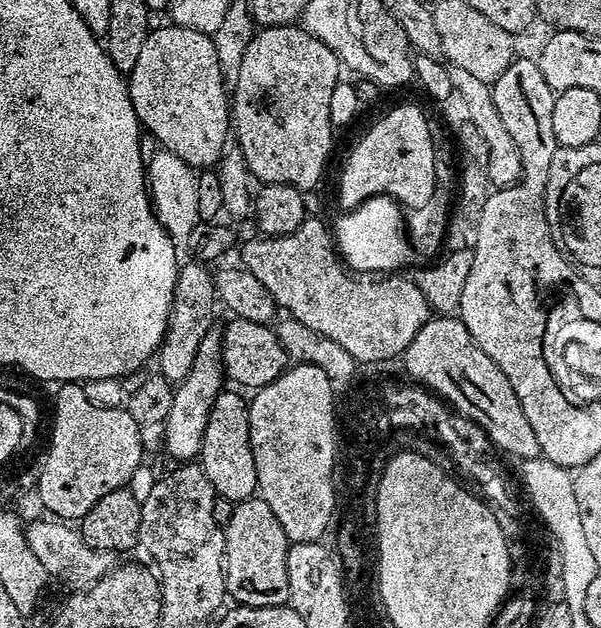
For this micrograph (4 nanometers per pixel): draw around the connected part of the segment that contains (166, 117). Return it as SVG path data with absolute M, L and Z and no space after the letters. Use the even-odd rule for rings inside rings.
M155 27L144 38L136 66L128 73L132 106L138 115L139 125L159 140L161 147L182 158L195 170L210 170L222 156L226 135L232 132L232 100L228 95L226 79L220 70L220 58L216 58L216 46L207 33L191 28Z

